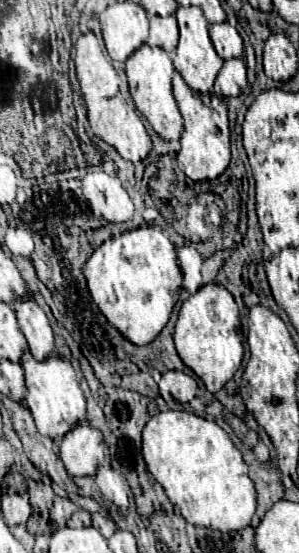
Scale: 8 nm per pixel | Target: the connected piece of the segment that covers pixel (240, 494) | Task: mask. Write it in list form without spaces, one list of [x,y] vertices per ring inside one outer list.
[[[189,411],[153,415],[143,429],[143,459],[187,523],[221,533],[241,531],[251,523],[257,509],[255,485],[249,479],[241,451],[215,421]]]

